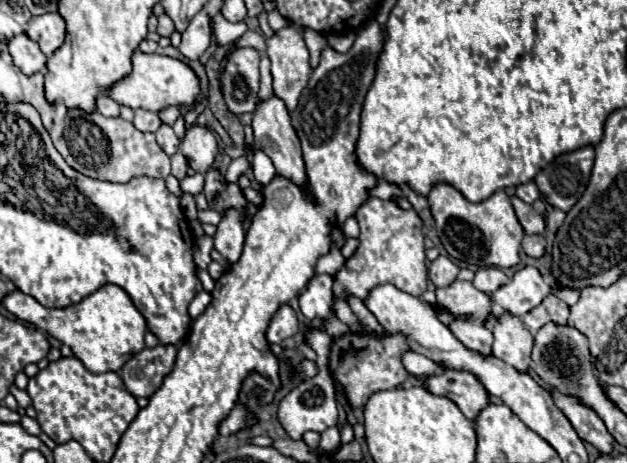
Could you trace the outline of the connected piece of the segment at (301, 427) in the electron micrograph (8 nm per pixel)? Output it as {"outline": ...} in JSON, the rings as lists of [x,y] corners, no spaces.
{"outline":[[[323,358],[321,362],[317,360],[319,372],[311,378],[311,380],[303,380],[299,386],[295,386],[281,402],[279,402],[279,410],[277,410],[277,420],[281,422],[283,430],[287,432],[289,438],[299,440],[303,436],[303,432],[307,430],[315,430],[315,432],[323,432],[329,426],[337,424],[337,402],[335,402],[335,386],[333,386],[333,378],[327,372],[327,360]]]}

